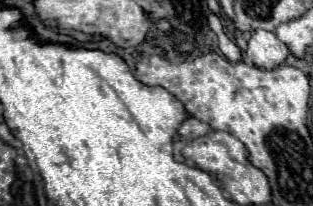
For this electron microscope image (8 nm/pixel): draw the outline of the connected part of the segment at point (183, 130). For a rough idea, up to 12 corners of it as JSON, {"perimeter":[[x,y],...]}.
{"perimeter":[[187,117],[179,127],[181,137],[195,139],[211,131],[207,123]]}

